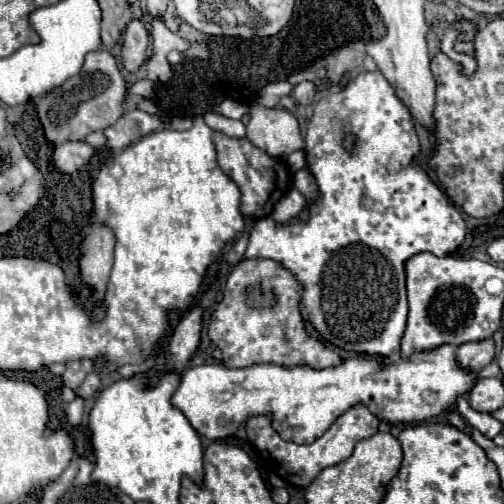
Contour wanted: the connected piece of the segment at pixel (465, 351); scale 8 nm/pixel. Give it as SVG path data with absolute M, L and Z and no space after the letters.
M478 341L478 343L466 343L456 349L456 363L458 367L478 373L482 371L490 361L494 359L494 341Z

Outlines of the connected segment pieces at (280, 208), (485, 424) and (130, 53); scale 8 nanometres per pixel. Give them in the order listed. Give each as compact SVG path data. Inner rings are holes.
M290 187L290 191L276 203L272 211L272 219L278 223L288 223L292 217L296 217L304 209L304 205L306 205L304 195L296 187Z
M465 396L458 397L456 402L456 409L460 411L462 417L468 419L468 423L478 429L482 435L486 435L488 439L494 439L500 431L502 431L502 423L496 421L492 415L488 413L480 413L480 411L474 411L470 405L468 405L468 399Z
M134 19L126 31L124 31L124 43L122 43L122 65L126 71L134 73L142 67L142 63L146 61L146 45L148 45L150 37L144 29L144 23Z

